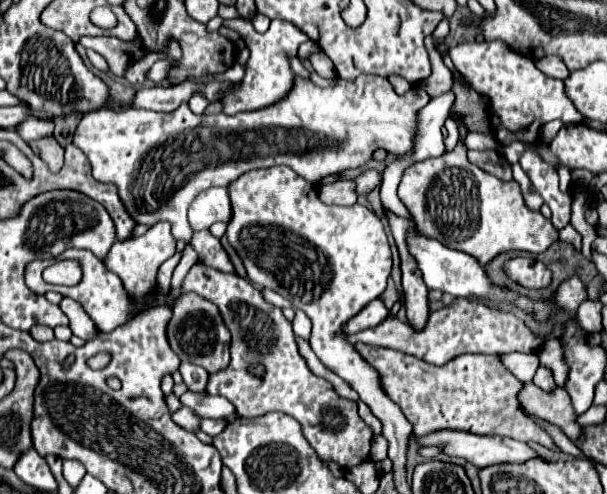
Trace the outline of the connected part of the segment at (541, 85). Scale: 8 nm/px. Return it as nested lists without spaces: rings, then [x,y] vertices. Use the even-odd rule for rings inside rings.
[[[504,41],[466,43],[448,51],[454,67],[470,81],[472,89],[490,97],[490,131],[502,141],[536,141],[544,123],[560,119],[562,123],[580,123],[584,117],[574,109],[570,97],[566,97],[564,83],[560,79],[546,77],[532,59],[514,53]]]

